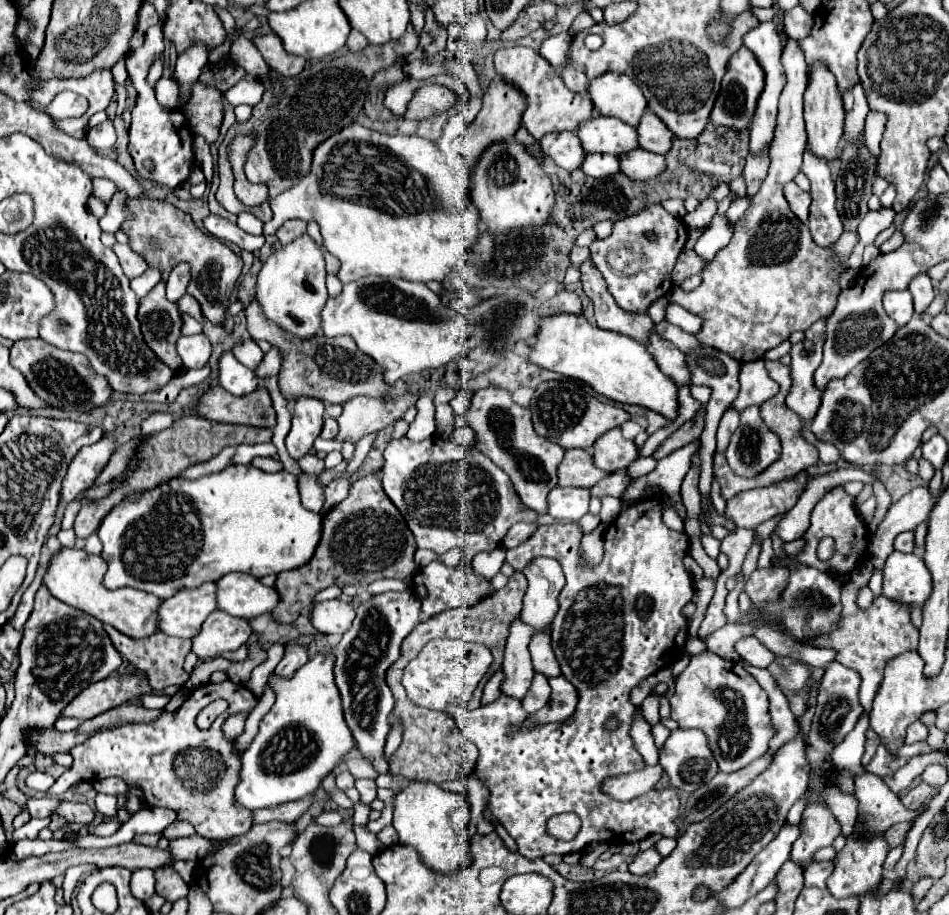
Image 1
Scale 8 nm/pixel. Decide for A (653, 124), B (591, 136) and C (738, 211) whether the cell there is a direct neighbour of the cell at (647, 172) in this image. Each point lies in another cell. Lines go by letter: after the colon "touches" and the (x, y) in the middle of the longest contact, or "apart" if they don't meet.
A: touches (651, 151)
B: touches (628, 152)
C: apart

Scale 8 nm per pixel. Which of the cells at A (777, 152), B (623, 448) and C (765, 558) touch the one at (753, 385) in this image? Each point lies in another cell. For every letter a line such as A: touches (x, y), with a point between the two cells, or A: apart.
A: touches (751, 361)
B: apart
C: apart

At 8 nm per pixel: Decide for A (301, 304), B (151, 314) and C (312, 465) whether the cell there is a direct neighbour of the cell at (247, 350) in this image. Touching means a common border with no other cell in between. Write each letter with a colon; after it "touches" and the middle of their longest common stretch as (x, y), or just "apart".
A: apart
B: apart
C: apart

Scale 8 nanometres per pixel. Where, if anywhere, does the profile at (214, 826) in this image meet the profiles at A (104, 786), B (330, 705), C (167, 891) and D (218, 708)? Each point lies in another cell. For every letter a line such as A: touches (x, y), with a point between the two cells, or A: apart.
A: touches (113, 776)
B: touches (234, 789)
C: apart
D: touches (215, 718)

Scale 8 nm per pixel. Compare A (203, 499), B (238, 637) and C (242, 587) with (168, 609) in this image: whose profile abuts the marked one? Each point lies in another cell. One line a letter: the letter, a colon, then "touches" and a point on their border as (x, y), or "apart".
A: touches (187, 588)
B: touches (203, 622)
C: touches (216, 594)

